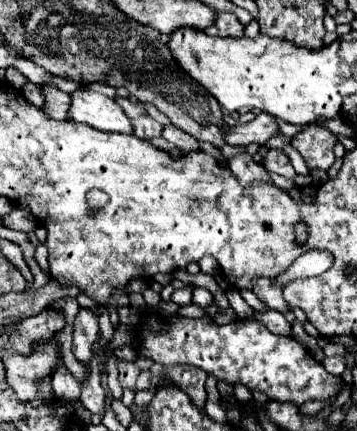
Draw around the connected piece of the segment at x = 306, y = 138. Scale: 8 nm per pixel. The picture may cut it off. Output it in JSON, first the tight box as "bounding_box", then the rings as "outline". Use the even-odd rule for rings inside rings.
{"bounding_box":[293,124,335,170],"outline":[[[309,124],[309,128],[293,138],[293,146],[299,150],[307,166],[319,168],[319,170],[329,170],[329,166],[335,162],[333,156],[333,146],[335,146],[335,136],[319,126],[319,124]]]}

